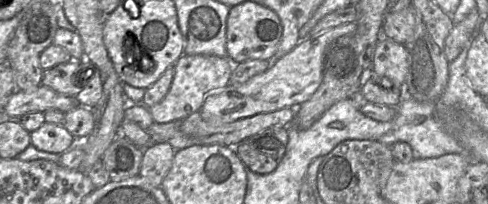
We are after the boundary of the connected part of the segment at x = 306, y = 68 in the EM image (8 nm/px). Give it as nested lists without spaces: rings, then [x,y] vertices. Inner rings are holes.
[[[351,22],[301,39],[290,52],[279,59],[271,60],[265,72],[253,76],[244,83],[229,84],[210,93],[200,110],[202,118],[209,123],[229,123],[282,108],[298,108],[313,95],[322,82],[327,46],[335,39],[353,33],[356,28],[356,22]]]

